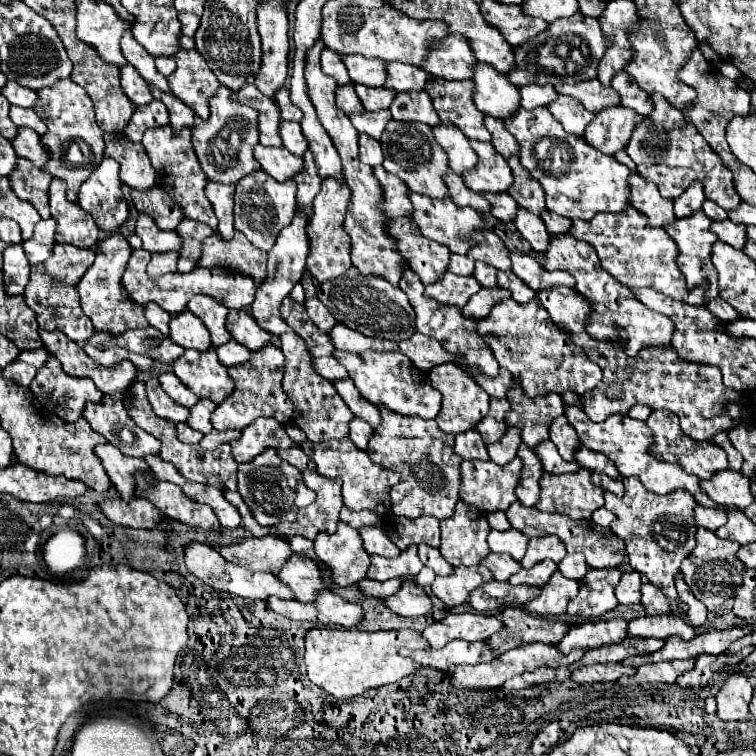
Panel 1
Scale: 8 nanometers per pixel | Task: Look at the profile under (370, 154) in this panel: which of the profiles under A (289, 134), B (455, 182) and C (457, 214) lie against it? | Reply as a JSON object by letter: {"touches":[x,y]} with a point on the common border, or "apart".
{"A":"apart","B":"apart","C":"apart"}

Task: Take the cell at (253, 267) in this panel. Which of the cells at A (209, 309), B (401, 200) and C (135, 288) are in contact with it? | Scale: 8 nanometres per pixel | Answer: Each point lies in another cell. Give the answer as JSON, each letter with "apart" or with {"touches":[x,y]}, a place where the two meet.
{"A":"apart","B":"apart","C":{"touches":[231,270]}}

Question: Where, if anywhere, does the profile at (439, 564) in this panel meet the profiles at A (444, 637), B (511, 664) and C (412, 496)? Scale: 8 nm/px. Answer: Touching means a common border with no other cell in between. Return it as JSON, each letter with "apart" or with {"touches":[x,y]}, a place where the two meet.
{"A":"apart","B":"apart","C":"apart"}

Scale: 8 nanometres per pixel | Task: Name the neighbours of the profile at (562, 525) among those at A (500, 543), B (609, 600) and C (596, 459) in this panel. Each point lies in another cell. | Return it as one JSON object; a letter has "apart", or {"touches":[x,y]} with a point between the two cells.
{"A":{"touches":[521,532]},"B":{"touches":[603,566]},"C":"apart"}

